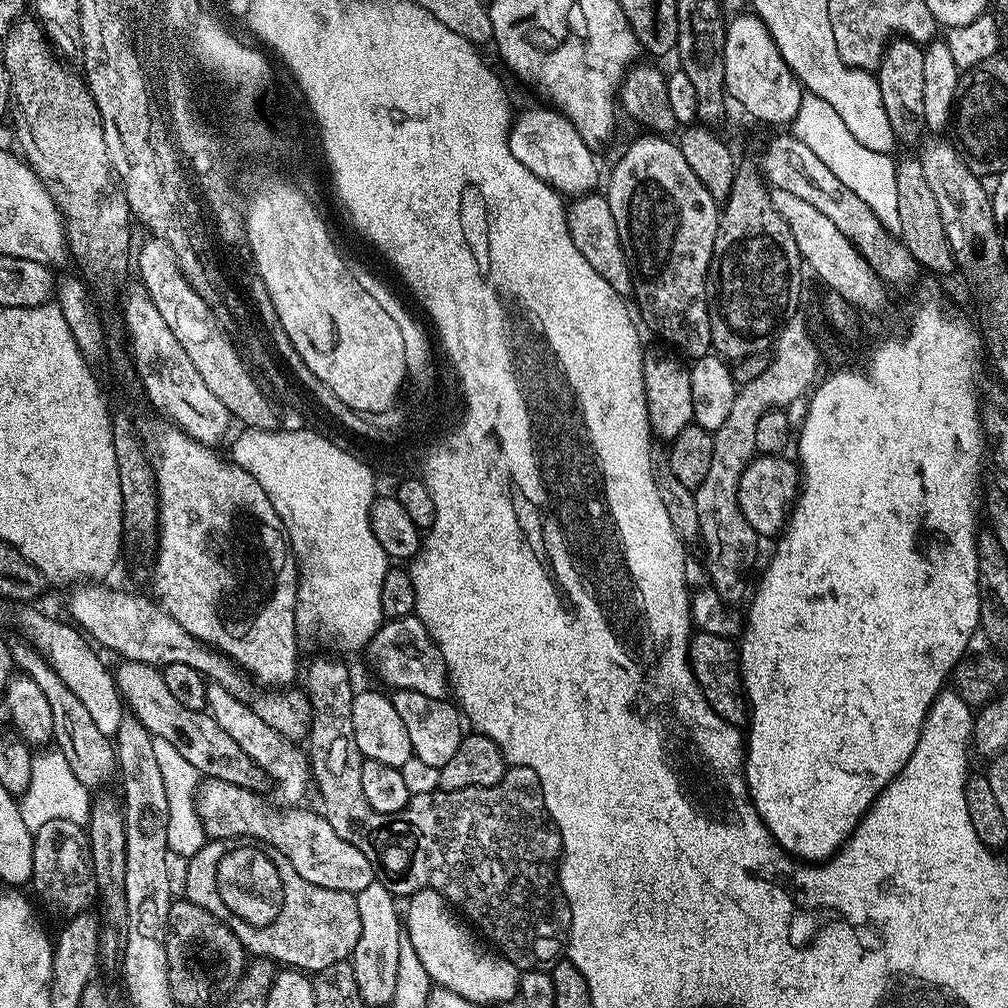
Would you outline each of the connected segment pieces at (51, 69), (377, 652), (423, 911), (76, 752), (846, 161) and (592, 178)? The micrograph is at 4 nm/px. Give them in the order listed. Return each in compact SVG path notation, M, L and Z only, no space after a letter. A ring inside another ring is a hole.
M21 19L16 22L9 34L3 37L4 52L2 59L6 62L6 70L8 71L8 86L10 89L10 117L12 116L12 124L16 127L16 140L20 143L19 151L22 153L23 159L38 174L38 178L46 186L46 190L50 194L50 198L54 198L54 202L58 206L62 218L64 219L64 231L68 233L68 249L71 255L80 262L81 266L89 272L96 280L116 280L123 274L127 268L130 268L130 257L134 252L134 244L132 248L132 224L134 225L134 213L128 207L128 199L124 193L124 185L121 177L118 175L117 165L112 158L112 150L108 147L108 138L104 135L104 122L100 118L100 107L92 99L91 91L83 79L80 80L72 72L67 72L60 63L61 57L57 55L51 44L48 43L43 28L35 19Z
M415 614L397 620L385 619L372 635L366 655L372 659L377 674L389 684L389 689L414 690L418 694L426 694L426 698L449 699L450 685L442 650L438 650L434 638Z
M423 888L407 897L406 904L406 935L435 987L452 990L483 1006L498 1006L517 999L521 969L489 947L442 894L433 888Z
M27 642L19 643L11 645L12 661L23 675L29 676L42 689L42 695L46 697L46 703L50 705L54 718L52 738L55 747L64 755L66 762L70 762L70 770L74 770L82 786L86 786L89 790L103 789L111 782L112 776L114 780L118 772L113 737L98 730L96 723L90 719L86 706L82 706L82 702L78 699L78 694L74 694L70 686L66 686L66 682L48 664L44 655Z
M805 94L802 98L802 106L794 121L794 134L806 142L818 158L822 158L823 164L834 174L834 178L838 178L838 182L842 182L842 186L846 186L846 190L854 190L854 194L870 206L884 228L893 234L899 233L896 160L889 153L866 150L866 146L862 146L862 142L846 130L846 122L842 122L838 110L830 102L822 102L822 98L811 94Z
M528 108L513 119L508 130L510 154L530 174L534 174L542 182L546 182L557 192L568 198L575 198L589 192L597 191L596 183L600 180L600 168L596 165L597 153L586 142L582 142L582 134L574 126L570 118L566 118L555 108Z

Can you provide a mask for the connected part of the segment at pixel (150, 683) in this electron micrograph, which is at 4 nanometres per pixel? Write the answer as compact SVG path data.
M124 660L120 665L115 665L114 677L116 689L122 693L131 711L132 708L136 711L133 712L135 719L146 726L152 737L166 738L201 777L230 782L243 788L259 789L262 773L250 754L246 754L246 750L242 750L242 746L238 746L238 742L234 742L234 738L230 738L230 734L226 734L226 730L222 730L222 726L218 726L218 722L214 722L207 711L186 710L182 702L172 697L164 681L164 673L157 665Z

